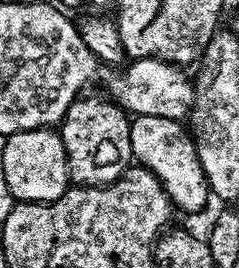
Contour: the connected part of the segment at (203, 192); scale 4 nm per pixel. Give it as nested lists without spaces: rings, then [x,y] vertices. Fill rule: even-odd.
[[[135,115],[130,121],[130,140],[134,159],[162,183],[171,204],[182,211],[198,211],[212,199],[206,174],[198,160],[191,132],[179,120],[151,115]]]

